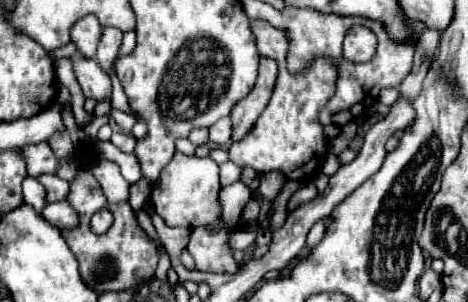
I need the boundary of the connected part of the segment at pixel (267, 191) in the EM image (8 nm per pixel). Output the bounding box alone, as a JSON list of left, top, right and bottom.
[258,171,286,201]

